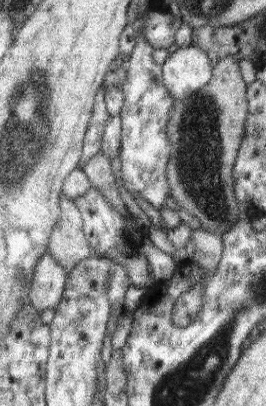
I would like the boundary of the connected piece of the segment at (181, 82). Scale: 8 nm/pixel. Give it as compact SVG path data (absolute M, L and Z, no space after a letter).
M203 46L181 47L163 65L168 88L177 100L197 95L214 80L216 62Z

